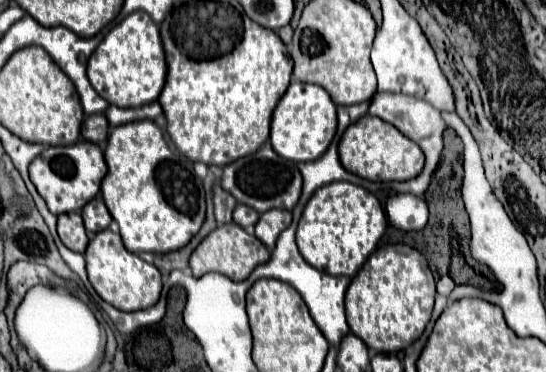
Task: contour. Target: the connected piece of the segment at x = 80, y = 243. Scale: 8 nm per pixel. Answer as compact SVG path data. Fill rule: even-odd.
M80 213L58 215L58 235L62 243L76 253L84 253L88 247L88 235L82 225Z

